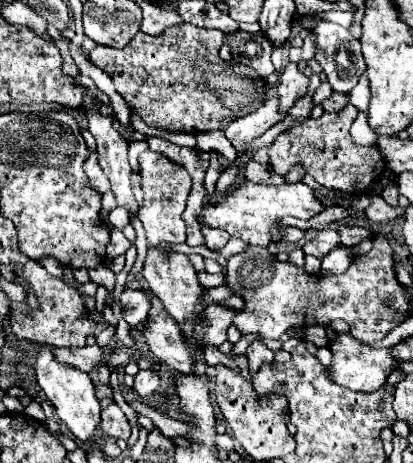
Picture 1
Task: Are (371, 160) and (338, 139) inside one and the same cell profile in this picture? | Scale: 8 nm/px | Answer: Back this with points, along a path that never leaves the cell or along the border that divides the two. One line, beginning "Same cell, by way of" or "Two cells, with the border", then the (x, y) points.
Same cell, by way of (353, 154)

